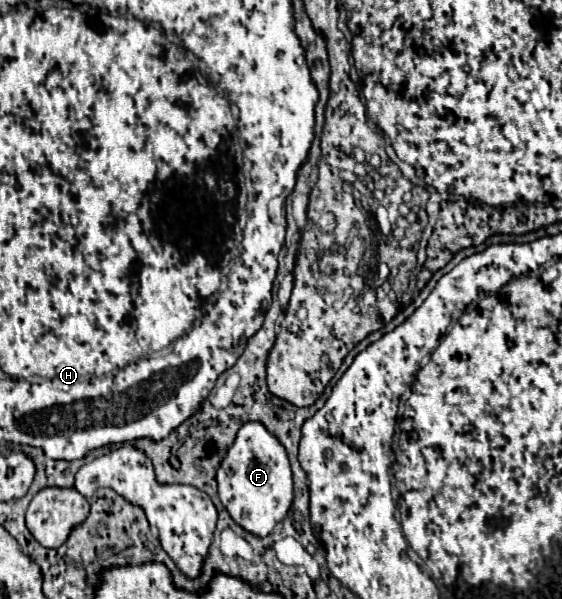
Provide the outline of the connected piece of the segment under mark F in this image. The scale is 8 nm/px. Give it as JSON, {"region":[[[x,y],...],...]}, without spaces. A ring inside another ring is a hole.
{"region":[[[260,422],[240,426],[232,448],[228,448],[216,470],[216,482],[220,502],[226,506],[232,520],[256,536],[268,536],[274,526],[284,520],[294,496],[292,470],[284,446]]]}

